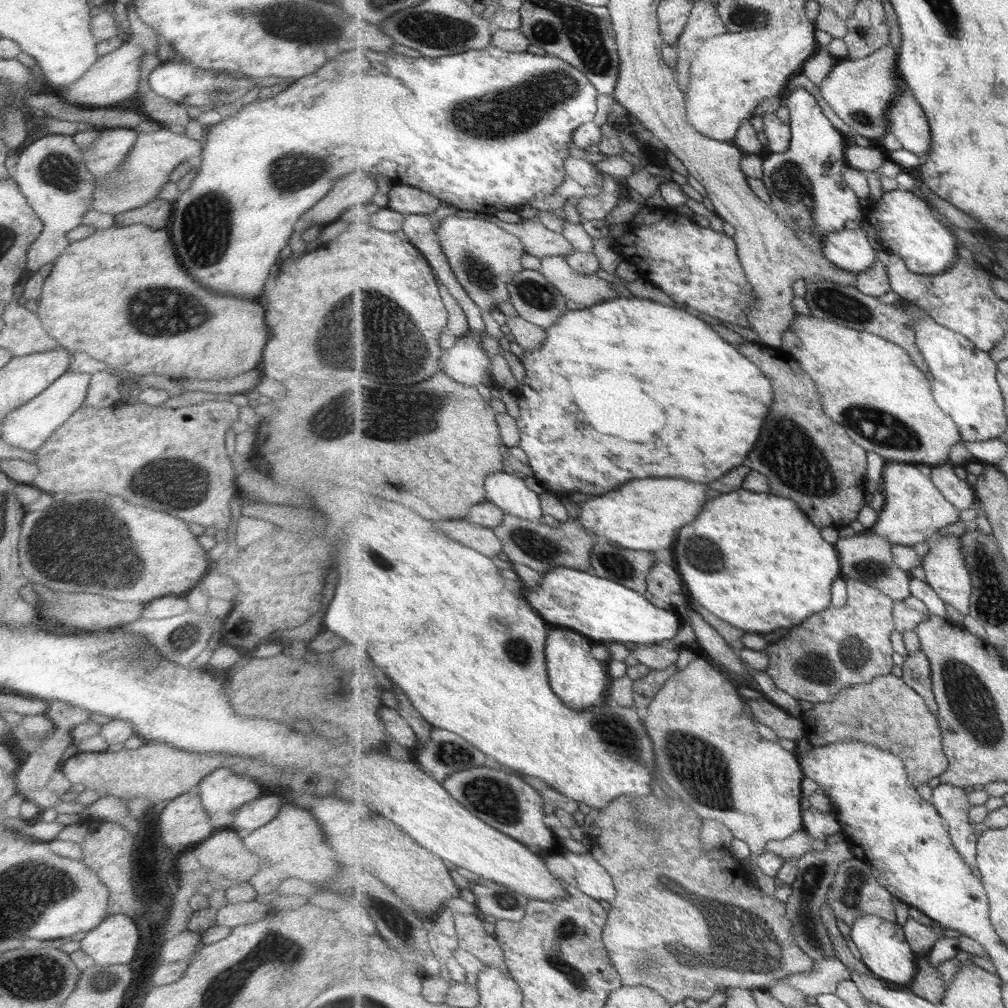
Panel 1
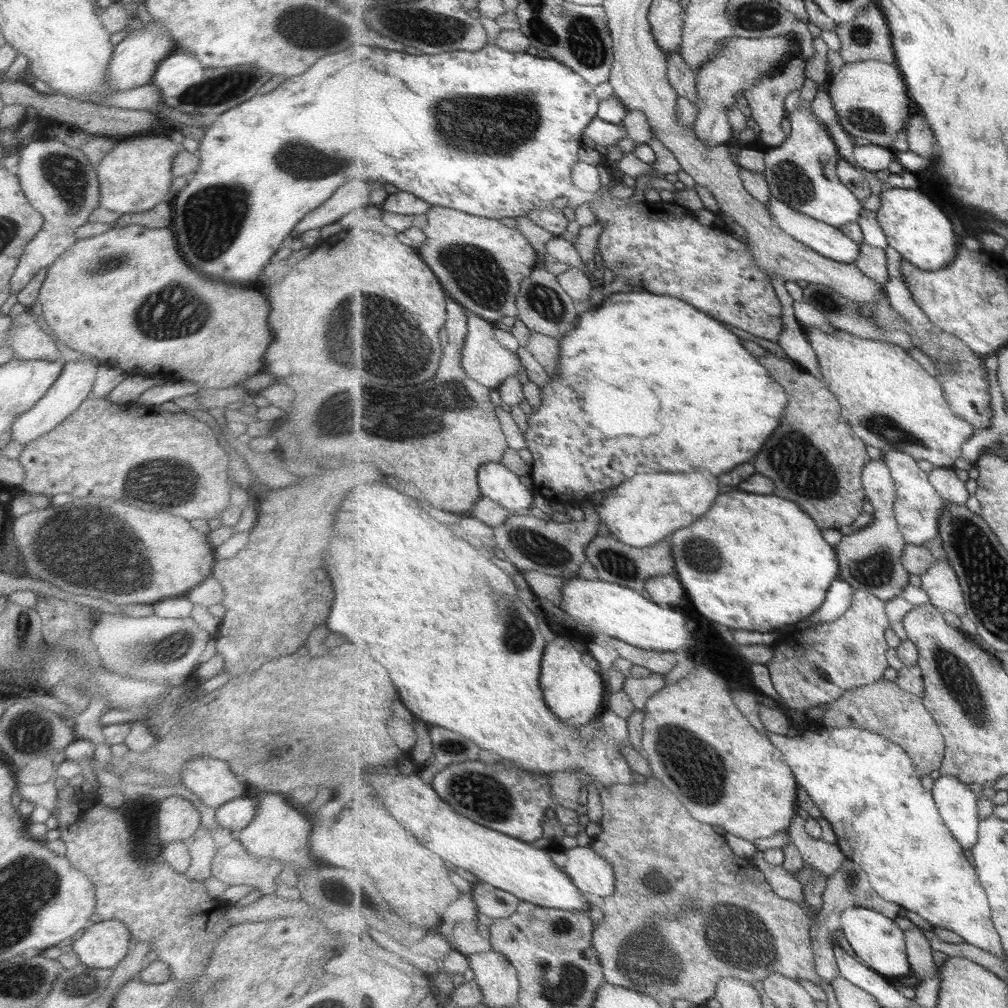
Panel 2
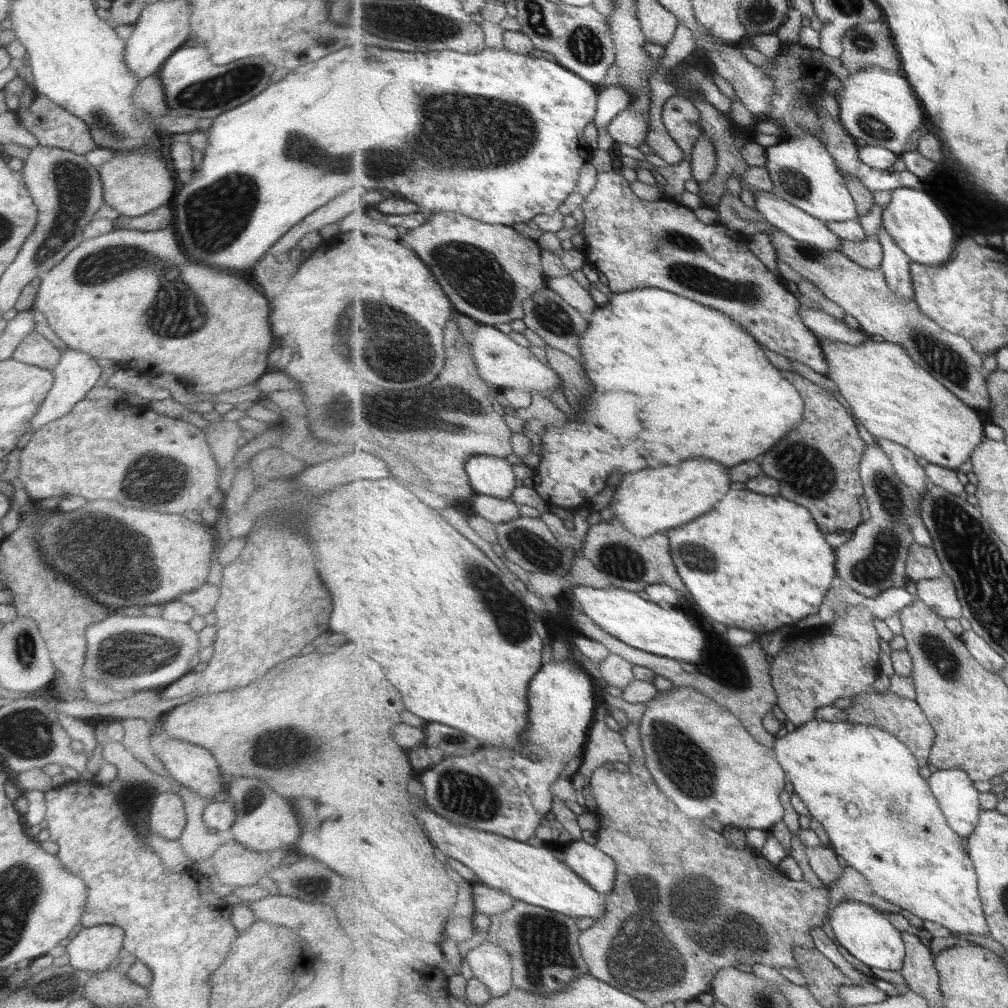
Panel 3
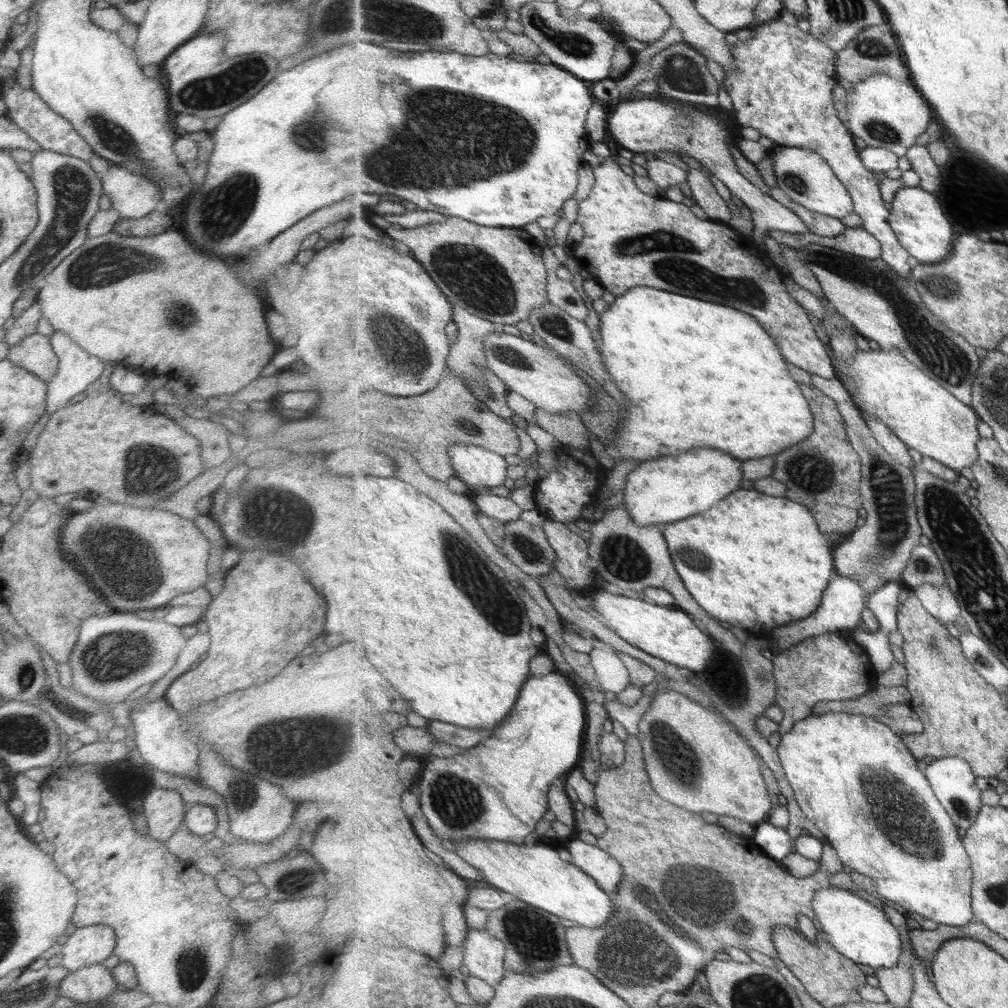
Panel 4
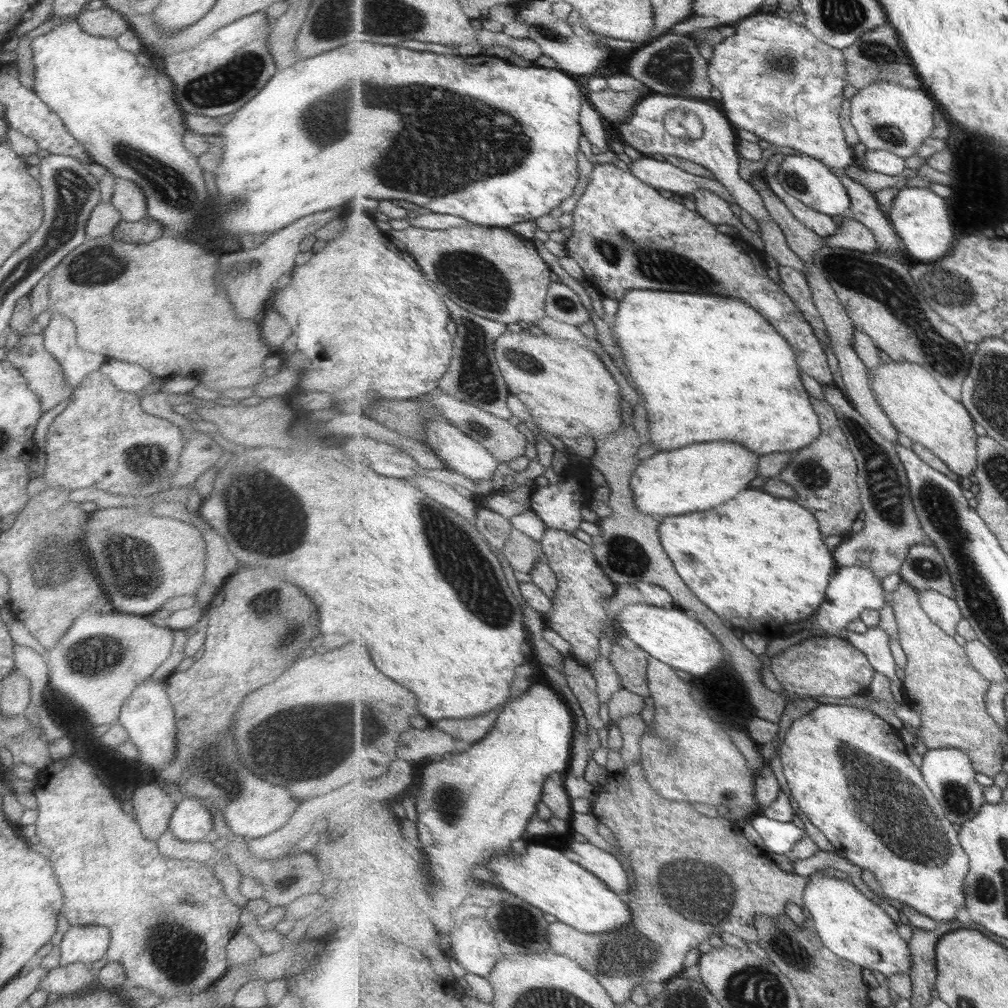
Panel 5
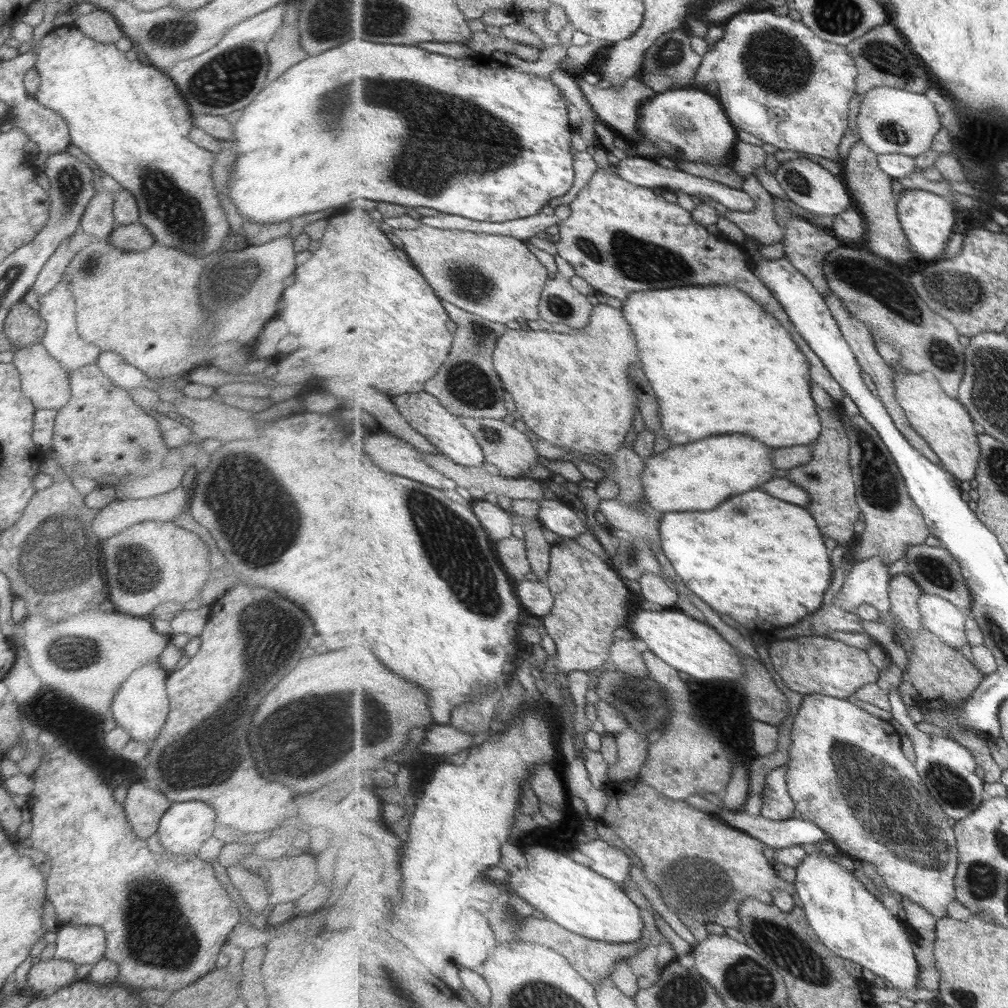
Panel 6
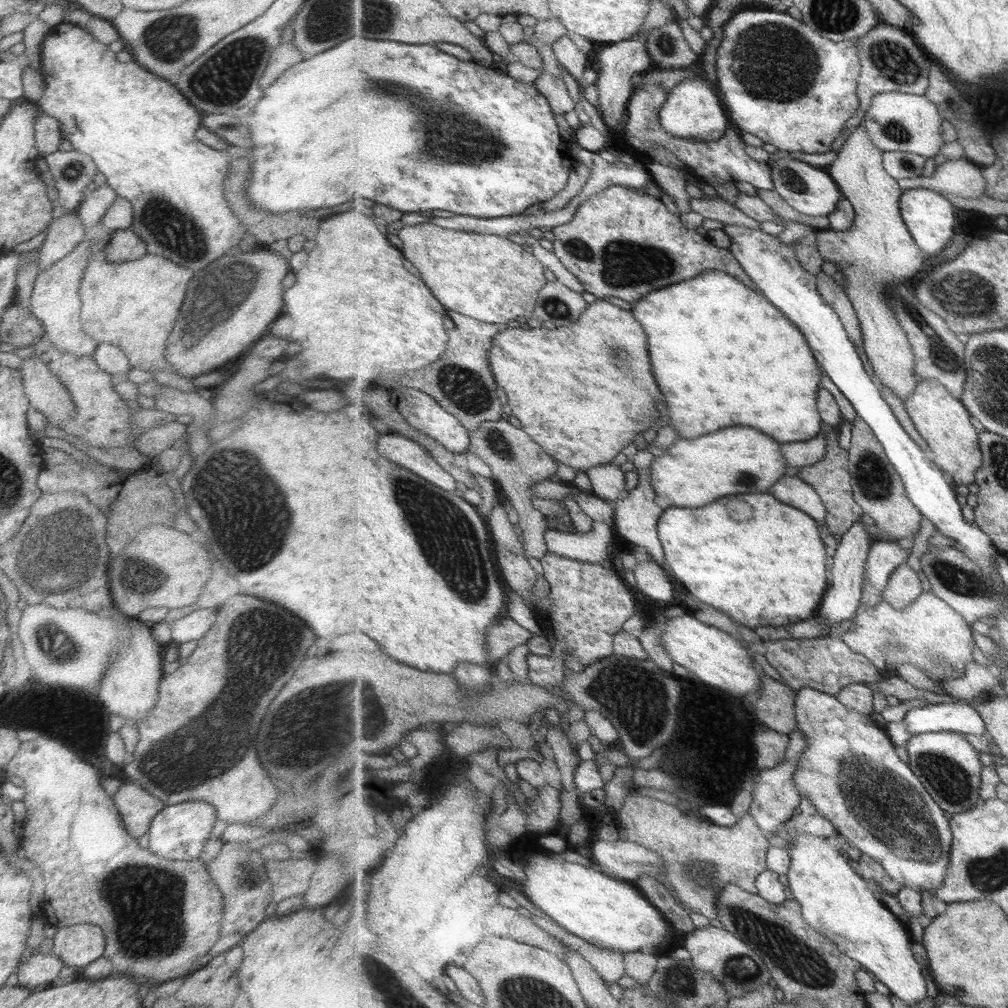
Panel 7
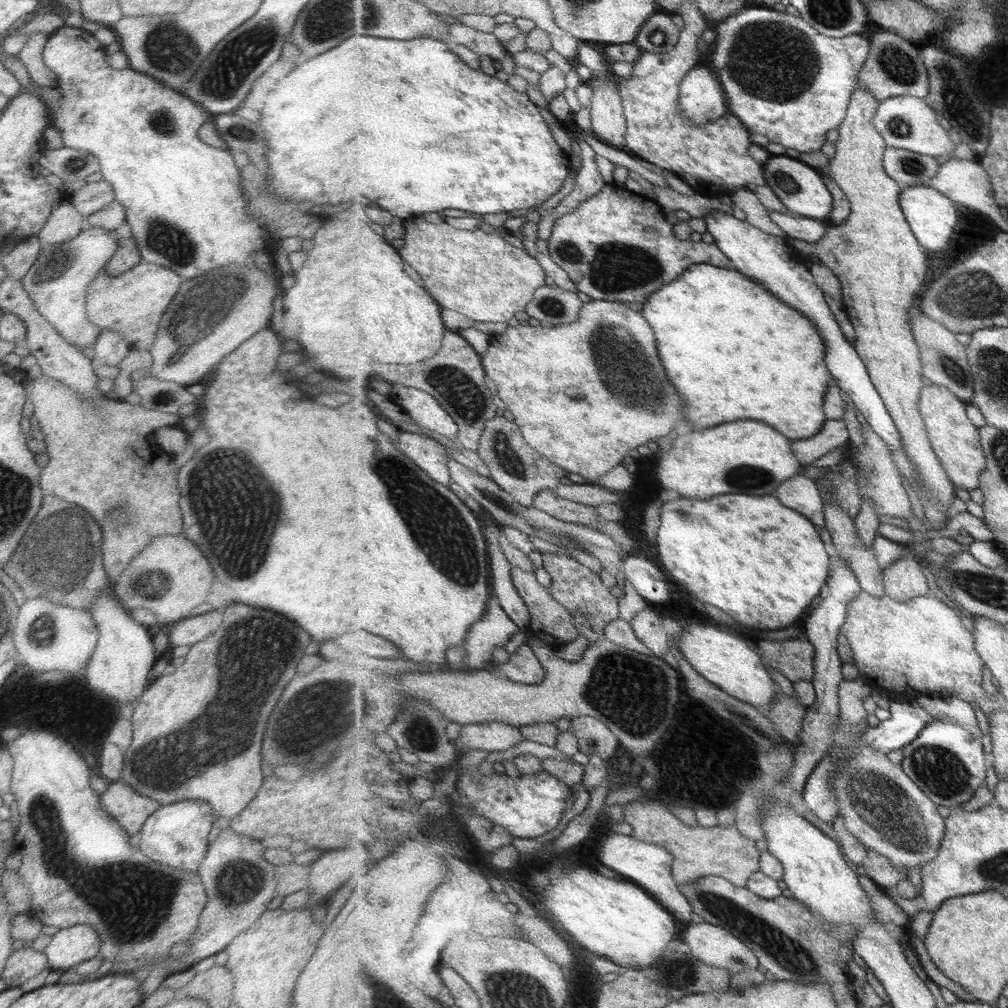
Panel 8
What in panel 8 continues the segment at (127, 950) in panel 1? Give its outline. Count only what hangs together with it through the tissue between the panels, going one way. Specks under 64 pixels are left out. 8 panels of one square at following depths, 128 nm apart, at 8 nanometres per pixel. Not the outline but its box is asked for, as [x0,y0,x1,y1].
[43,925,101,971]

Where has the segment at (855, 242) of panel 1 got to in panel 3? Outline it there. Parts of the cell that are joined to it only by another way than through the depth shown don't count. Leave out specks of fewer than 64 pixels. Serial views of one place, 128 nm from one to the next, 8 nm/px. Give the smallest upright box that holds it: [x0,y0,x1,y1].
[749,188,841,251]

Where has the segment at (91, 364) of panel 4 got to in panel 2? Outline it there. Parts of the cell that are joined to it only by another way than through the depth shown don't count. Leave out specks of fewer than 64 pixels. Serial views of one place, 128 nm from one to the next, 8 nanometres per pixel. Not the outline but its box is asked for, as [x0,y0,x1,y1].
[10,362,96,445]

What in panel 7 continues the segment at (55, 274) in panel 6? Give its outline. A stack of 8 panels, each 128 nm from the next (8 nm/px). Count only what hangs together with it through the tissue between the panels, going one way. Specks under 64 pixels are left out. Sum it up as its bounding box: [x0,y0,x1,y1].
[37,211,85,272]

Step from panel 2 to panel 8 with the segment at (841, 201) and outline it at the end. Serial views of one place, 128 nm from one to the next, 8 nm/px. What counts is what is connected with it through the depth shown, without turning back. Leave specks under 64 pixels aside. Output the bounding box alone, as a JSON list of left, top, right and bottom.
[764,156,835,219]

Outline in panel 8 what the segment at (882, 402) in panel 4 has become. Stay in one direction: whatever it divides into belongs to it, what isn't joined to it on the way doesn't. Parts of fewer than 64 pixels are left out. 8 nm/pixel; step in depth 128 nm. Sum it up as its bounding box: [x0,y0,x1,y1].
[920,383,988,489]

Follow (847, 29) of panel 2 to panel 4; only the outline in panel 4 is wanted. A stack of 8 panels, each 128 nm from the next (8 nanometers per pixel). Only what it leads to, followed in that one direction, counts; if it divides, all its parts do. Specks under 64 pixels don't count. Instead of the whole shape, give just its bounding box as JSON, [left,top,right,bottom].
[838,24,912,84]

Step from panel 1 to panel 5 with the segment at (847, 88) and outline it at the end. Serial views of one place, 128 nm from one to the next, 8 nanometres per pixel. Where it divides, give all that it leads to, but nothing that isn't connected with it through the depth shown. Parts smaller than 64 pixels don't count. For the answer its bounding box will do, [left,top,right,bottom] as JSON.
[850,81,935,157]

